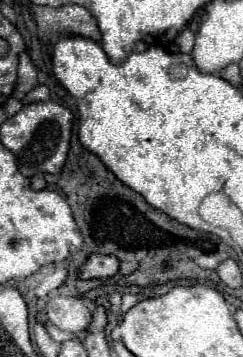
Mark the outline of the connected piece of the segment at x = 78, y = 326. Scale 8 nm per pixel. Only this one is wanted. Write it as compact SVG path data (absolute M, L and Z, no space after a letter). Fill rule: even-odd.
M56 296L46 304L48 320L66 332L84 332L92 322L92 312L76 296Z

